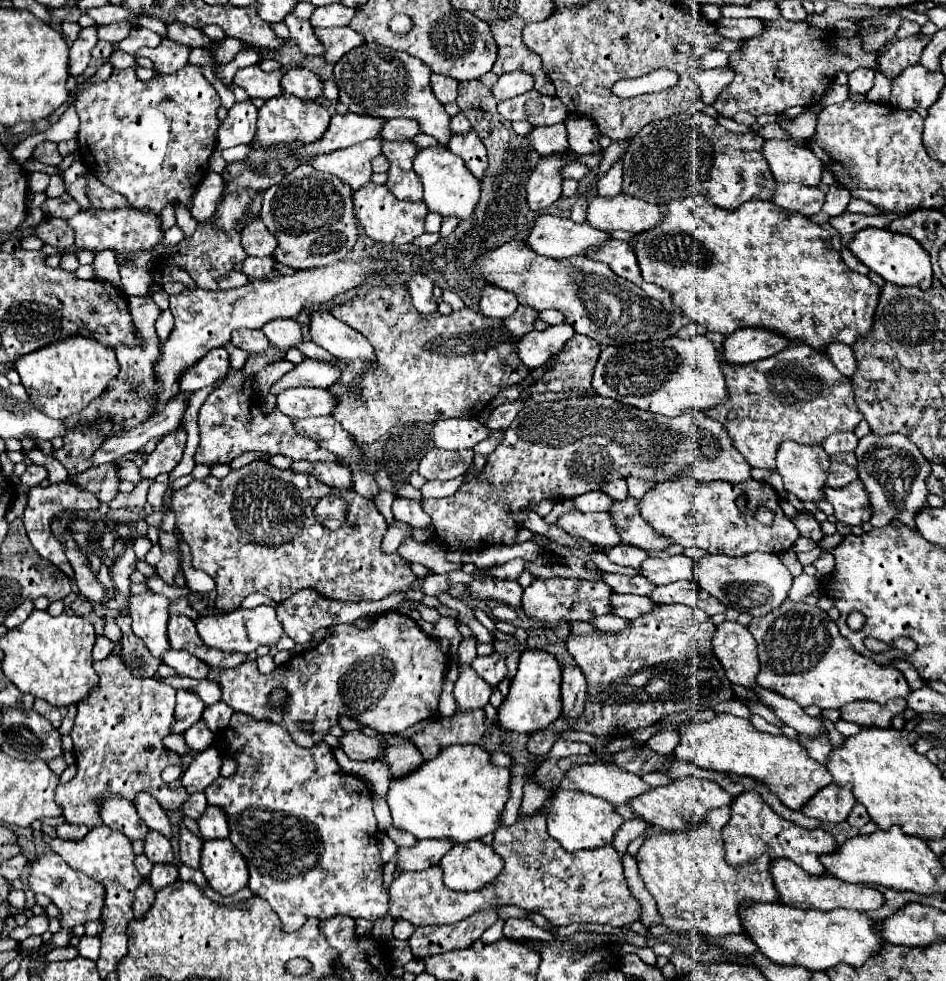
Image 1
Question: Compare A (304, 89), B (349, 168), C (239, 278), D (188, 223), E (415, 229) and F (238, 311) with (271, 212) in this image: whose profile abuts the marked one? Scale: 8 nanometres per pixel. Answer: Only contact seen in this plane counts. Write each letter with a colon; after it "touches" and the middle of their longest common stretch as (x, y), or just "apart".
A: apart
B: touches (332, 174)
C: apart
D: apart
E: touches (353, 209)
F: touches (323, 265)

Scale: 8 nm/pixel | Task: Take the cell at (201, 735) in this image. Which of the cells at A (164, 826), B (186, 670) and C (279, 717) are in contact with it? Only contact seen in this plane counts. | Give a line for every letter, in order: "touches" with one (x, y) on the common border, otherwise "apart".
A: apart
B: apart
C: apart

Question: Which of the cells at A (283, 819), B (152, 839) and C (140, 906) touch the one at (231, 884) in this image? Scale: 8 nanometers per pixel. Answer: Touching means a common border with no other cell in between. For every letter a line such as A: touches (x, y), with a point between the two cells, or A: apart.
A: touches (242, 857)
B: apart
C: apart

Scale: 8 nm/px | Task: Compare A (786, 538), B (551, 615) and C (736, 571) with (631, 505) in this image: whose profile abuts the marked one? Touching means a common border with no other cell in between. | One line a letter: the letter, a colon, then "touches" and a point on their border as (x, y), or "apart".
A: touches (651, 525)
B: apart
C: apart

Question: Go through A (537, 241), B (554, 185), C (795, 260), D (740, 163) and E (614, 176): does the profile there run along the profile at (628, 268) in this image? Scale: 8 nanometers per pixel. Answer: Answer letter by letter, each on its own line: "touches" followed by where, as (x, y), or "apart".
A: touches (596, 245)
B: apart
C: touches (652, 282)
D: apart
E: apart

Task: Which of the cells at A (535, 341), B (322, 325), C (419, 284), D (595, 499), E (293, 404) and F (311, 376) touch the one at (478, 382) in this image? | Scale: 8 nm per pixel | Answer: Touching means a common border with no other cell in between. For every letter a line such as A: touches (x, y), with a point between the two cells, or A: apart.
A: touches (517, 350)
B: touches (357, 332)
C: touches (415, 306)
D: apart
E: touches (333, 398)
F: touches (338, 374)

